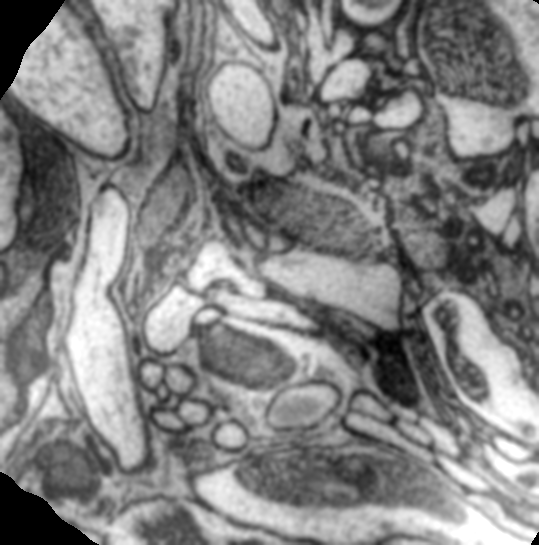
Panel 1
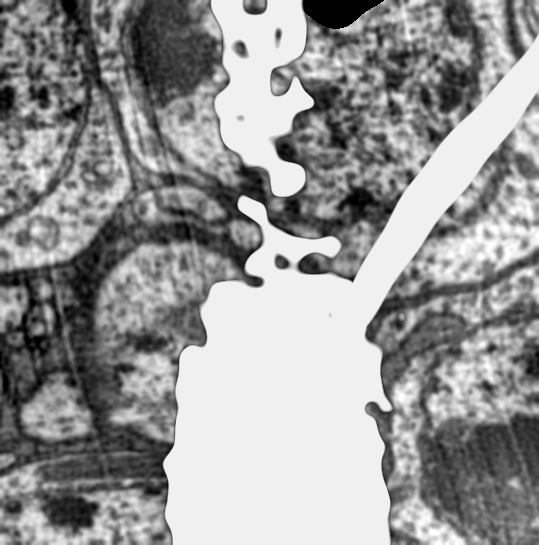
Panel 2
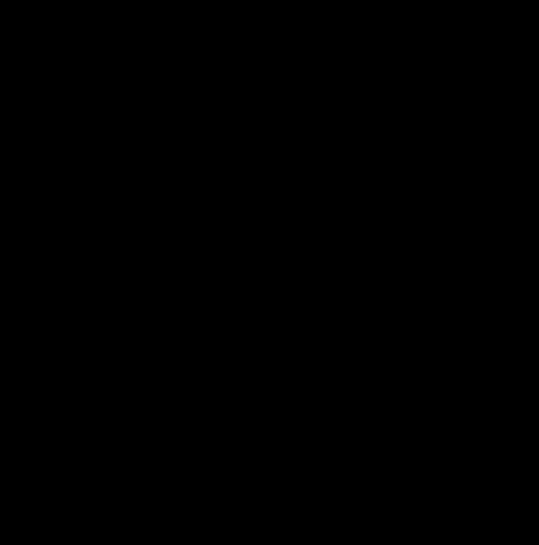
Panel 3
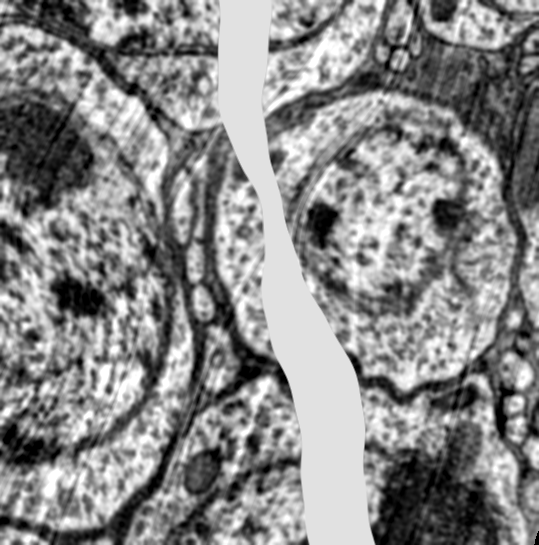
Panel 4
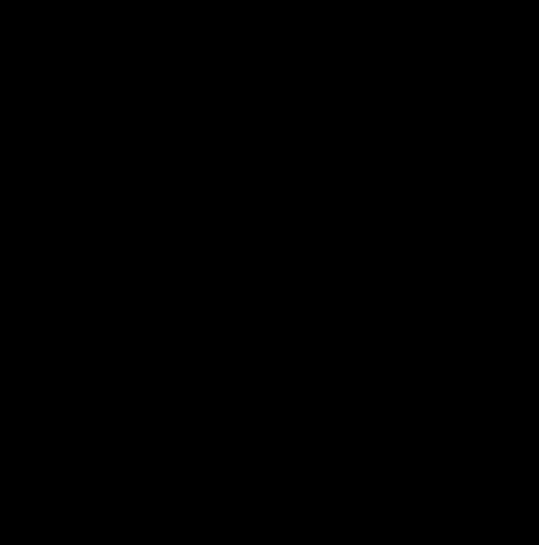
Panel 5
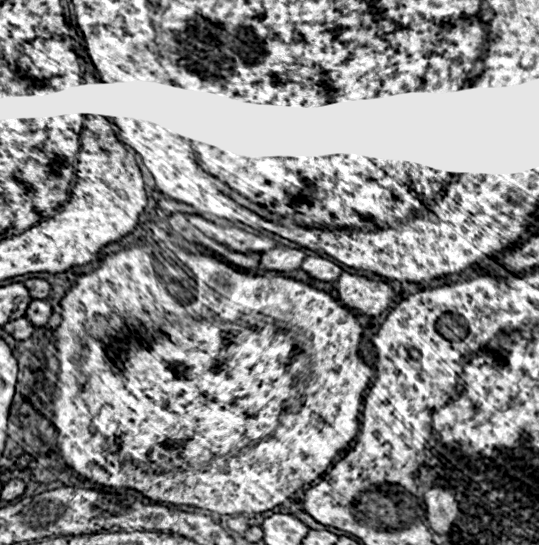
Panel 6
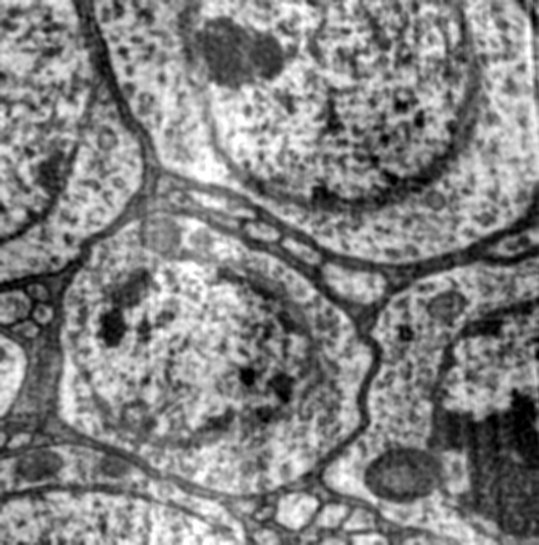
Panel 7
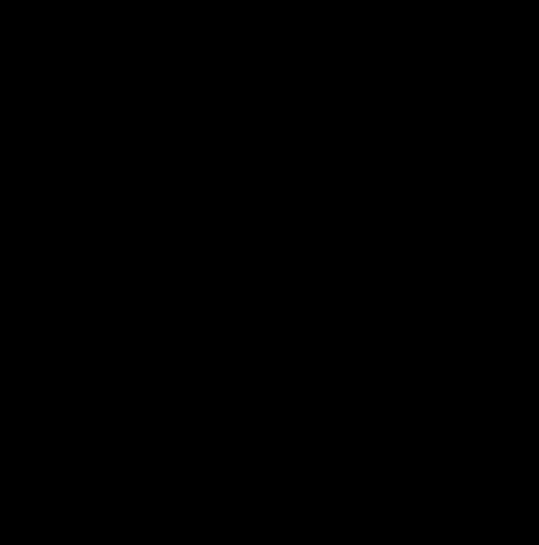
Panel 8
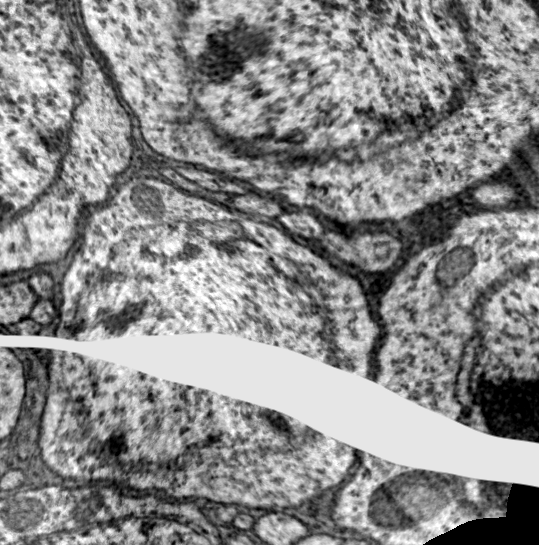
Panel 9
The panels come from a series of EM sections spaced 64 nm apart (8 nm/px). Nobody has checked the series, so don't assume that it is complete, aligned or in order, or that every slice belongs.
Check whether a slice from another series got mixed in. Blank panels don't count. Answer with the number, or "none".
1

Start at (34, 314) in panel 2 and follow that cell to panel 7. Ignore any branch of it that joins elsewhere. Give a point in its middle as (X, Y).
(42, 313)

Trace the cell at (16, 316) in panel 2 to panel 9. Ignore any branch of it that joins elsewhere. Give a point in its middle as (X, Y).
(6, 306)

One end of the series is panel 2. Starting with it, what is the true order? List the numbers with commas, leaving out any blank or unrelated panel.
2, 4, 6, 7, 9

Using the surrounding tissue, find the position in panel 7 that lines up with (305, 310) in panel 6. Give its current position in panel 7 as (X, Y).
(286, 289)

